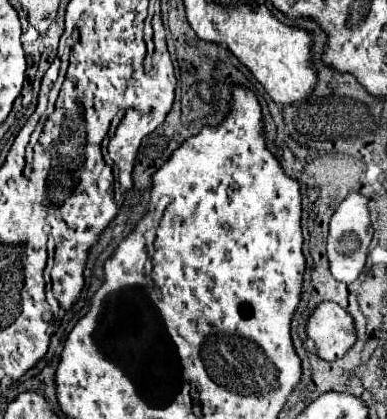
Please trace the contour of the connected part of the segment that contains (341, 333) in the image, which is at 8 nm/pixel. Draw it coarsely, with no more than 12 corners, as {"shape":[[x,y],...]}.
{"shape":[[335,302],[307,318],[317,356],[333,362],[355,344],[353,318]]}

